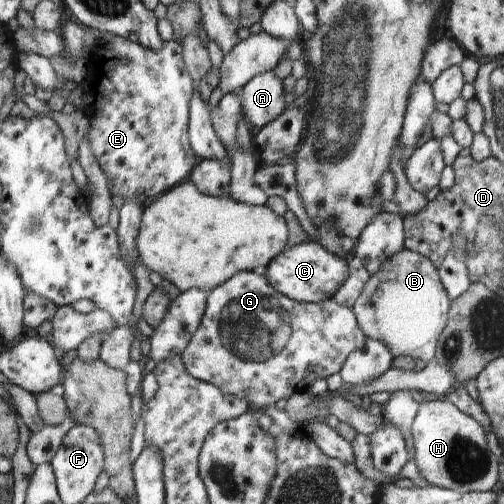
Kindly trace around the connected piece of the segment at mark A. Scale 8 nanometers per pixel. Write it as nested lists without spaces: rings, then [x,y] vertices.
[[[268,71],[254,76],[239,90],[242,114],[250,120],[254,131],[259,131],[259,128],[272,122],[288,107],[284,102],[285,92],[283,91],[282,81],[279,77],[276,77],[274,71]]]

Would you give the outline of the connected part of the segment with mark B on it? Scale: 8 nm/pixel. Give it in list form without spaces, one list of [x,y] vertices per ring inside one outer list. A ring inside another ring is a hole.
[[[404,249],[380,265],[373,275],[370,274],[351,309],[365,336],[385,344],[393,357],[410,357],[416,362],[422,360],[427,363],[435,358],[437,340],[446,326],[450,305],[451,300],[431,260],[420,253]]]

